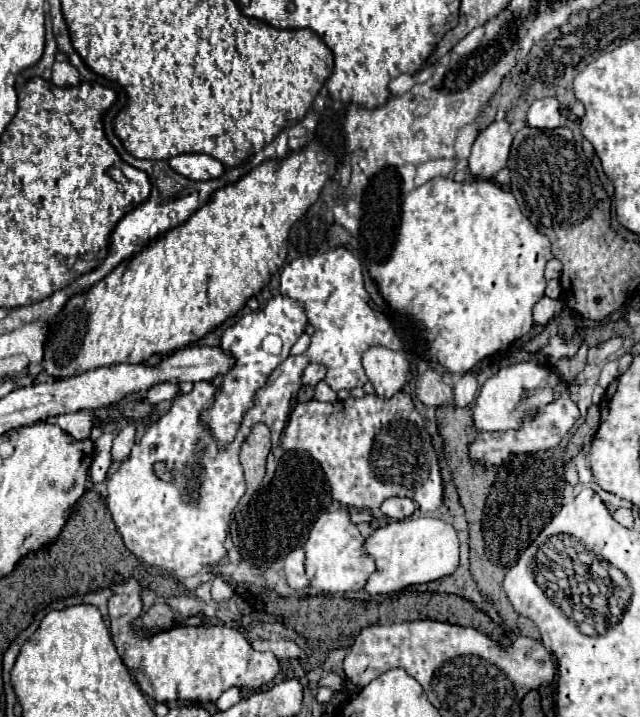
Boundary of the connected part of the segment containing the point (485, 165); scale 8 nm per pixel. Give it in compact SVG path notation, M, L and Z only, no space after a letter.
M507 120L493 122L485 130L481 130L469 156L471 176L485 180L495 178L495 174L507 164L511 144L513 134L509 132Z

